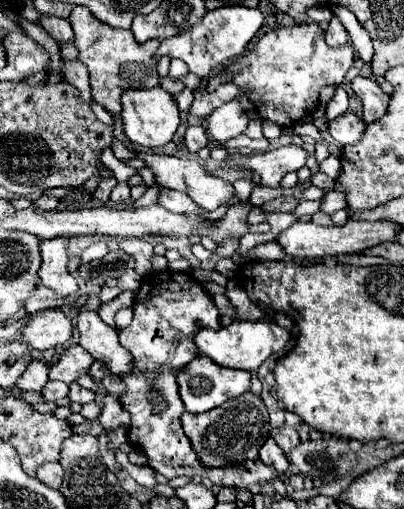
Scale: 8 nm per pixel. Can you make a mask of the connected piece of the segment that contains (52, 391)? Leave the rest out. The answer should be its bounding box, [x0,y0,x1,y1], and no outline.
[41,382,69,402]

